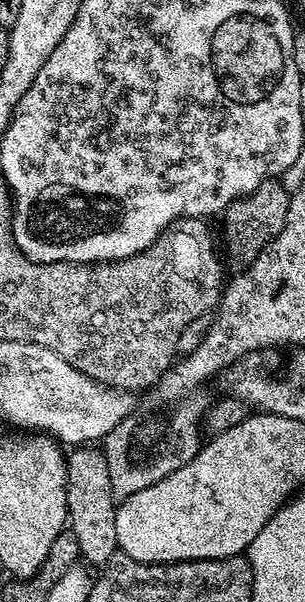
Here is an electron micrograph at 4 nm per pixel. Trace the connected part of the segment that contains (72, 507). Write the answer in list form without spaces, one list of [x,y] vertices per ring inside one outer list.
[[[91,445],[75,447],[66,460],[66,507],[69,529],[78,540],[81,557],[87,565],[100,568],[117,553],[117,501],[112,492],[111,476],[105,453]]]

